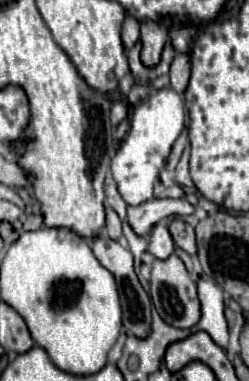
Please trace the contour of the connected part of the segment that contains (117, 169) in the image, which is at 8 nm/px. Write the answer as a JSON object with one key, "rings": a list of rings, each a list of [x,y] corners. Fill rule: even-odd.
{"rings":[[[151,89],[151,93],[133,107],[129,123],[131,127],[125,139],[119,143],[115,157],[111,159],[111,171],[123,201],[127,205],[139,205],[153,199],[153,189],[159,181],[159,173],[165,169],[171,147],[185,127],[183,97],[173,89]]]}

